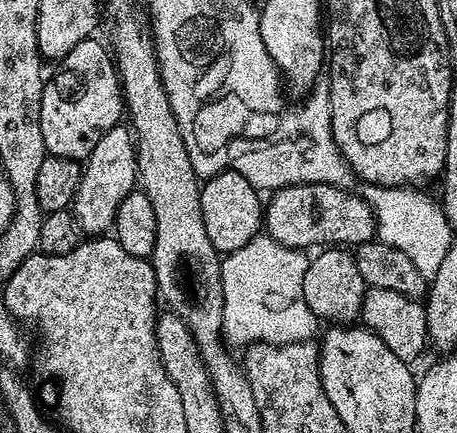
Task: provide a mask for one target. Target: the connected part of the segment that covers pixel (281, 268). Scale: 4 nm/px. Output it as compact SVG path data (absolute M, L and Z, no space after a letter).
M257 235L246 247L227 254L220 262L224 296L224 339L229 346L257 343L289 345L313 336L318 319L306 307L302 279L309 258L301 250L280 245L267 235Z

